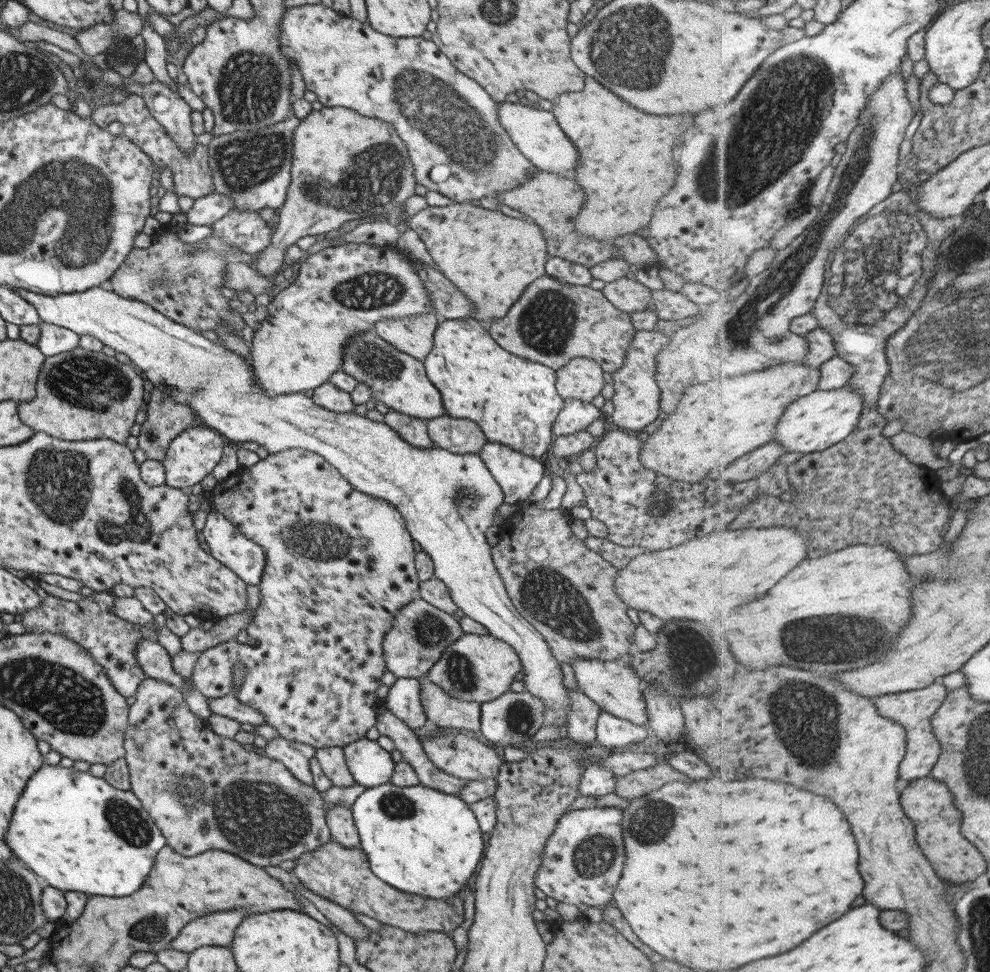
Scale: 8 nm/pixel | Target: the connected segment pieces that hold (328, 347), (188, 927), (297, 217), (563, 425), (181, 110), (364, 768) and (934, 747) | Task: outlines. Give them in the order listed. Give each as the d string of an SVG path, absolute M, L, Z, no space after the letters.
M346 243L328 247L304 256L298 274L287 287L279 287L271 296L267 315L257 323L251 338L247 362L253 372L253 381L265 396L299 393L314 390L328 381L329 376L341 370L343 347L359 331L369 331L373 323L385 317L409 317L433 312L429 292L409 266L409 260L395 244L379 247L364 243Z
M225 910L221 912L213 912L212 914L203 915L199 918L190 920L181 927L176 937L170 942L170 948L179 952L190 953L201 946L229 946L231 944L231 936L235 926L243 920L245 912L233 912L233 910Z
M323 107L320 110L311 110L303 119L299 119L297 127L294 128L292 133L292 152L291 152L291 164L290 164L290 184L287 188L285 198L281 202L281 206L275 212L275 218L273 222L274 230L269 238L269 243L266 248L259 254L255 255L254 262L251 267L257 276L270 277L274 271L276 271L283 263L283 256L285 252L292 246L296 245L296 241L304 238L305 236L324 237L325 235L337 234L337 229L343 222L347 220L354 220L359 217L366 219L376 219L379 216L391 212L396 207L399 207L409 196L413 195L413 187L415 185L412 169L409 162L409 156L406 154L404 145L401 140L395 135L395 132L389 127L389 124L381 123L376 119L369 119L357 115L353 110L345 109L342 107L326 108Z
M564 399L563 407L561 407L551 425L552 434L557 437L573 434L585 429L588 424L591 424L597 418L604 418L604 415L600 409L593 406L590 402Z
M113 69L100 70L100 73L102 74L102 80L106 84L113 84L115 85L115 88L116 85L119 84L117 88L122 88L133 95L140 96L143 99L143 103L145 104L149 114L151 114L153 119L164 128L164 132L169 136L169 138L171 138L175 147L183 155L192 154L196 144L194 144L195 136L192 134L190 126L191 110L176 92L171 92L171 90L169 90L169 86L161 84L159 80L153 80L148 84L140 84L126 78L126 81L122 81L121 86L121 77Z
M361 737L342 747L342 753L355 783L366 789L390 782L394 762L377 741Z
M938 681L925 688L885 694L875 699L880 716L900 722L908 729L909 752L907 752L905 764L901 764L901 782L903 780L913 782L913 780L925 778L931 774L933 766L937 764L943 750L941 750L942 744L934 732L932 717L940 710L947 695L947 688Z

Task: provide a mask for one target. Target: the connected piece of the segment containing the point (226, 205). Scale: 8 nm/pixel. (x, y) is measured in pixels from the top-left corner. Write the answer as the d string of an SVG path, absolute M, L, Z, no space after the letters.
M213 192L207 196L201 196L201 198L194 199L191 207L184 213L186 224L210 226L229 213L231 205L233 205L233 200L223 194Z

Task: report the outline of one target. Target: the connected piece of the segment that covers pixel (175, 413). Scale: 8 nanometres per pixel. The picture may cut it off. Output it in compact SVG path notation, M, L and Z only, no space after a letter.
M154 386L149 390L145 419L136 437L137 446L147 459L161 461L169 442L179 432L196 425L197 418L189 405L173 401L167 391Z

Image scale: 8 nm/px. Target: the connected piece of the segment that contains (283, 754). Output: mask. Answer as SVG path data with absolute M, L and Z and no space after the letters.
M275 737L268 740L263 749L267 758L277 760L294 776L295 779L307 786L312 786L309 759L314 757L314 748L308 744Z

